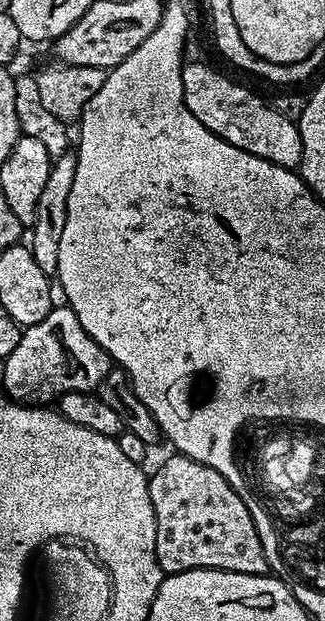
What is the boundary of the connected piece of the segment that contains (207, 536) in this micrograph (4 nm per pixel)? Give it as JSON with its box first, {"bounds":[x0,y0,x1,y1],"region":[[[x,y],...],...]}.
{"bounds":[149,454,267,575],"region":[[[170,454],[170,457],[149,477],[152,510],[156,518],[156,562],[160,562],[163,573],[183,572],[197,568],[224,570],[236,574],[267,575],[264,546],[260,546],[260,534],[248,514],[248,506],[228,486],[228,482],[216,470],[204,466],[187,456]]]}

